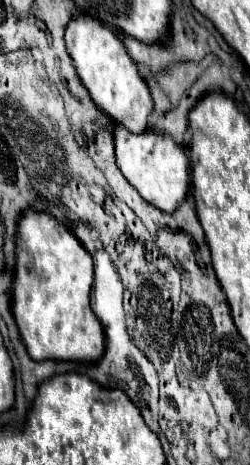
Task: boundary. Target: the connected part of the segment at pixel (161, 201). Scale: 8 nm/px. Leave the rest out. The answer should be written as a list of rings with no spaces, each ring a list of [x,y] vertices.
[[[114,127],[114,149],[116,149],[116,163],[126,181],[138,189],[138,193],[162,211],[174,211],[182,201],[190,185],[190,169],[188,157],[182,145],[174,143],[170,135],[162,135],[156,131],[144,131],[134,135],[126,131],[126,127]]]

